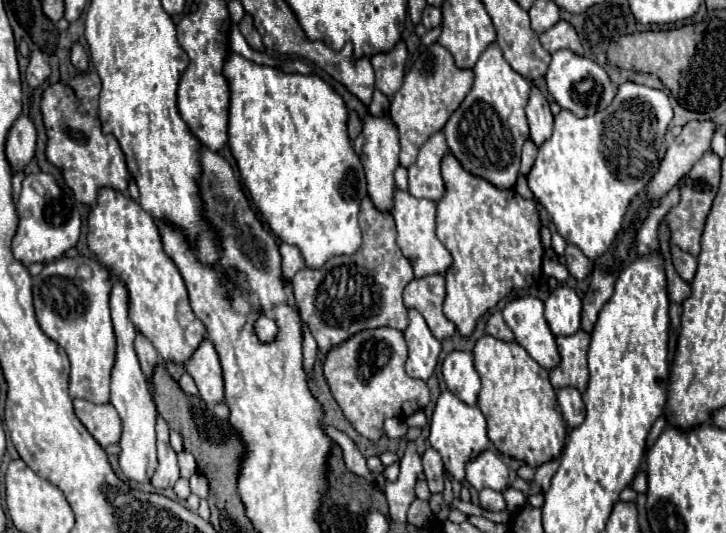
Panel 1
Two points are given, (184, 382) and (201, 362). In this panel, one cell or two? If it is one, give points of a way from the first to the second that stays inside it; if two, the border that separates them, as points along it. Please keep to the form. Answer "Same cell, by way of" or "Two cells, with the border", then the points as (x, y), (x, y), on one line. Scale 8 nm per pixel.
Two cells, with the border (186, 372), (188, 372), (196, 382), (196, 385), (198, 386), (199, 395)

